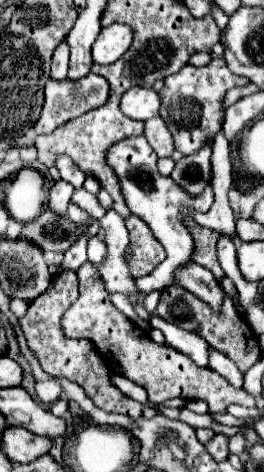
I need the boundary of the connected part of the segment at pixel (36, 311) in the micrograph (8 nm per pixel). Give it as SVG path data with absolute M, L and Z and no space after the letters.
M62 272L56 276L56 306L28 306L26 316L20 318L22 330L28 338L30 348L38 356L40 366L50 376L64 376L64 378L80 384L98 408L102 408L106 412L128 414L132 418L140 418L142 404L124 396L118 388L114 388L110 384L108 368L102 364L102 360L96 354L90 340L72 340L72 338L64 336L64 332L60 328L60 320L62 320L62 314L66 312L66 308L70 308L70 304L74 302L74 296L64 296L64 294L76 294L76 298L78 298L78 280L76 280L74 272Z

